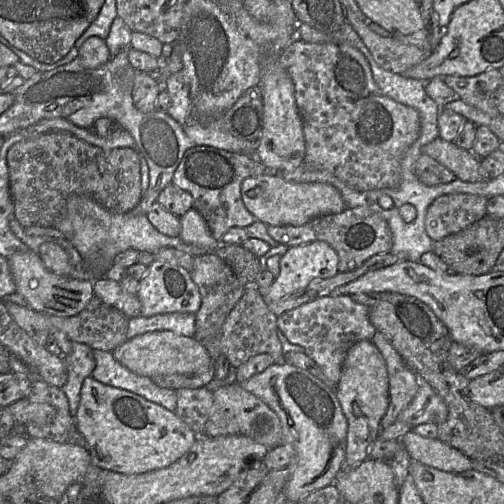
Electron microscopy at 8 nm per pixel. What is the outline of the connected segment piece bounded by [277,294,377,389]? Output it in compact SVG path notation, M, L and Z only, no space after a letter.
M326 295L286 311L277 317L277 328L289 342L304 348L304 353L322 369L335 389L349 348L358 341L371 341L376 328L370 322L370 307L355 302L350 295Z

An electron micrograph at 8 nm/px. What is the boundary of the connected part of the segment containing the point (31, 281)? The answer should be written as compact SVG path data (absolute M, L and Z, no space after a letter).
M16 251L8 258L8 265L16 285L15 292L21 294L35 311L59 317L75 316L86 308L94 296L93 280L57 275L45 266L37 252Z

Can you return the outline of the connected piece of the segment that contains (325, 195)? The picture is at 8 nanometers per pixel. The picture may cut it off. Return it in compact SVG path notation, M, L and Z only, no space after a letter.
M281 174L244 179L241 198L256 220L267 226L302 226L315 217L341 213L346 209L341 192L334 186L321 182L296 182Z

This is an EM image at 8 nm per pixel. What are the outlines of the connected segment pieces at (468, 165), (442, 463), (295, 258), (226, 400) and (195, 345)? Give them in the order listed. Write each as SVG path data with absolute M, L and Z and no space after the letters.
M441 137L426 144L421 152L451 170L456 178L462 181L480 182L492 179L482 167L479 157L471 151L456 146L454 142L443 140Z
M411 430L400 441L410 458L424 465L445 472L465 472L473 469L469 457L438 438L426 438Z
M314 241L302 245L289 247L280 257L280 272L267 289L259 288L266 303L278 301L289 294L305 288L314 279L327 279L338 273L338 255L336 251L324 241Z
M240 384L224 385L213 391L212 412L205 423L208 436L239 435L250 438L271 449L282 443L282 426L276 413L260 398Z
M172 331L147 332L127 339L112 351L114 358L130 371L152 378L157 375L202 373L214 368L207 349L194 337L177 335Z

